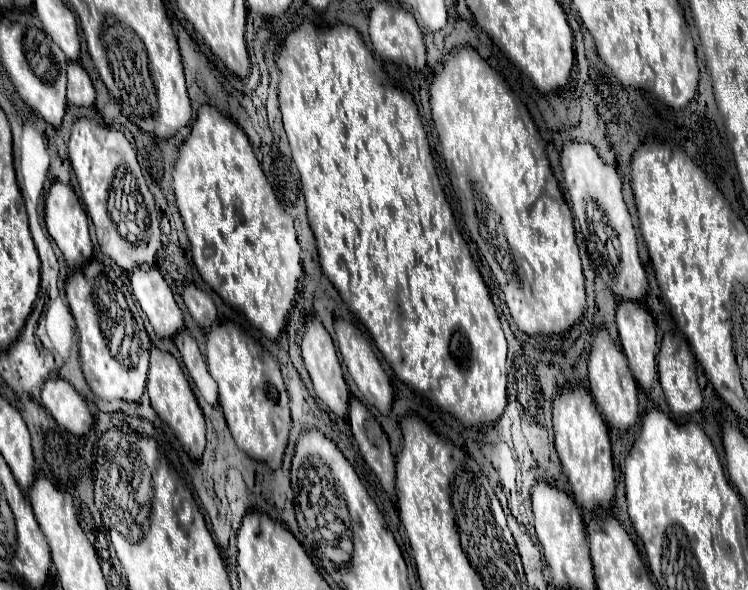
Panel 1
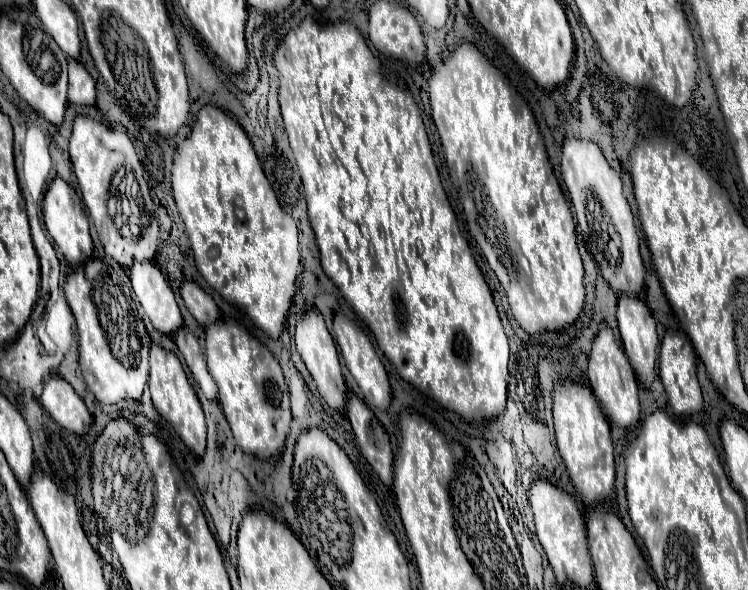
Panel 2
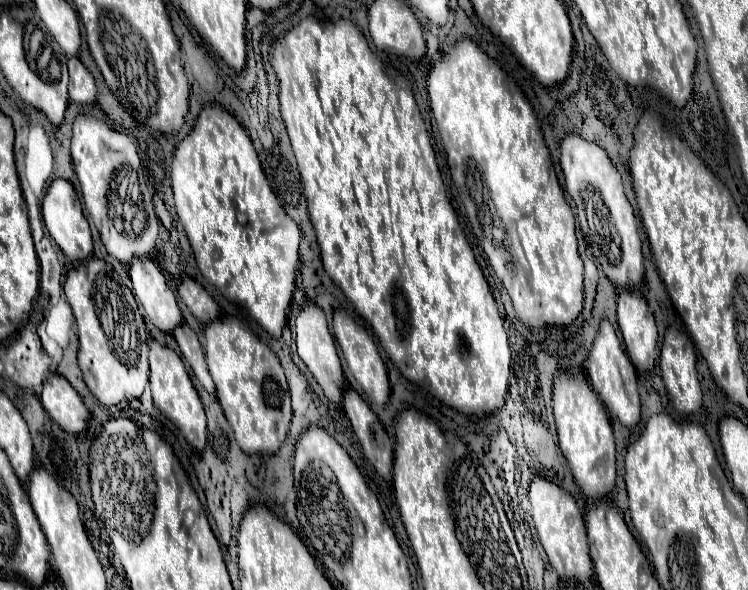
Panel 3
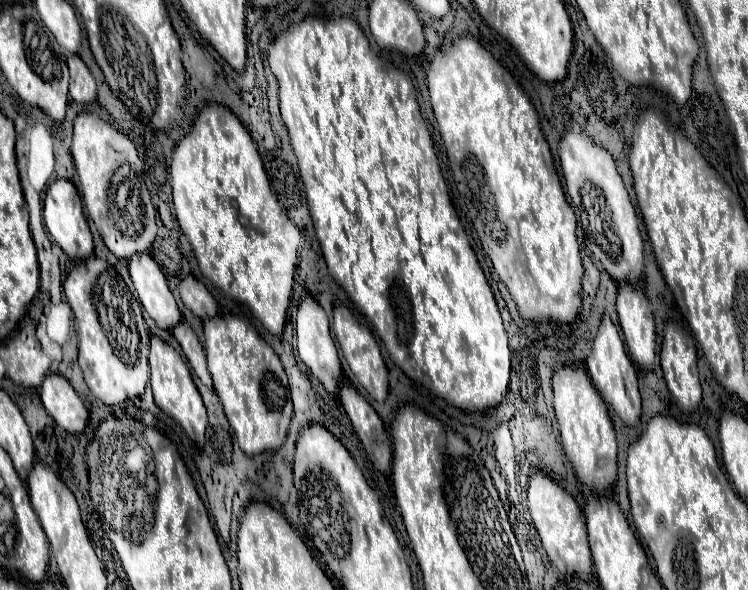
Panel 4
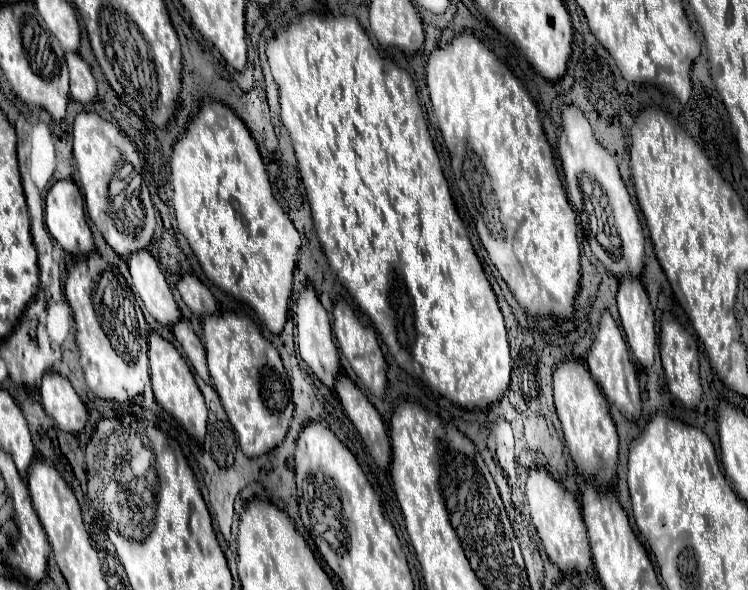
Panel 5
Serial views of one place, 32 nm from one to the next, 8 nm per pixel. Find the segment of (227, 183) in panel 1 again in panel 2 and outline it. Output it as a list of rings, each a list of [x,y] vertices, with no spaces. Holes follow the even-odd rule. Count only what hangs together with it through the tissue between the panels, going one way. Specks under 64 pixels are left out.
[[[202,106],[192,134],[178,146],[172,166],[172,188],[198,272],[224,300],[244,308],[256,328],[270,338],[278,338],[286,326],[286,316],[296,294],[296,278],[302,270],[298,228],[292,216],[280,208],[242,126],[216,106]]]

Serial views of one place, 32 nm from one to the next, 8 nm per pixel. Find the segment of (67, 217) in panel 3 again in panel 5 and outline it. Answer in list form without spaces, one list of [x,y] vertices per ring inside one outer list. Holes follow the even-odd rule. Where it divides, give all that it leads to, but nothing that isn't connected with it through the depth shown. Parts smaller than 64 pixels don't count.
[[[58,180],[52,184],[52,188],[46,194],[46,208],[44,208],[44,222],[52,238],[72,256],[86,256],[94,250],[92,232],[86,224],[84,216],[84,198],[78,190],[78,186],[72,180]]]

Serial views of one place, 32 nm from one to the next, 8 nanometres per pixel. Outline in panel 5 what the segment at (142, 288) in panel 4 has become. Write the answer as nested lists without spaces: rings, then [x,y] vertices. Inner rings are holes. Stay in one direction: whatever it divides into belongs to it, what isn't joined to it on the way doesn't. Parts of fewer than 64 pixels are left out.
[[[148,250],[134,252],[130,258],[126,258],[134,290],[142,298],[146,310],[160,326],[172,326],[180,320],[180,310],[176,306],[176,300],[170,292],[170,286],[158,266],[158,262],[152,258]]]

